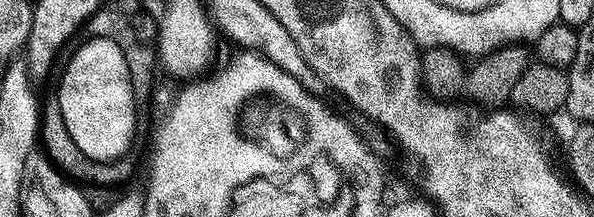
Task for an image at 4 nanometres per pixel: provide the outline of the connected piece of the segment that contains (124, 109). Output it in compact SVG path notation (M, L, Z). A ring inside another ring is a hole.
M86 38L82 42L78 52L75 53L71 61L67 63L66 69L59 75L59 81L61 84L58 85L57 91L55 91L55 97L59 101L59 109L63 109L63 122L67 125L67 133L71 133L71 141L75 141L75 145L79 145L79 149L83 149L83 153L87 153L87 157L91 157L95 161L100 163L110 163L112 159L122 159L123 156L130 154L133 141L138 138L136 133L136 105L135 105L135 94L132 93L131 75L127 69L126 58L123 57L123 52L115 41L109 39L97 39L97 38Z

